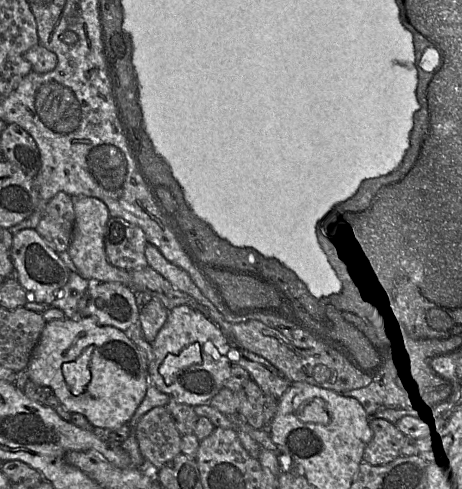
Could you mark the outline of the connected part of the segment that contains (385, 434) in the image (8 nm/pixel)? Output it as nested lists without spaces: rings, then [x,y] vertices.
[[[369,418],[372,438],[367,443],[363,461],[371,465],[385,465],[399,456],[398,439],[404,436],[391,422],[380,418]]]

